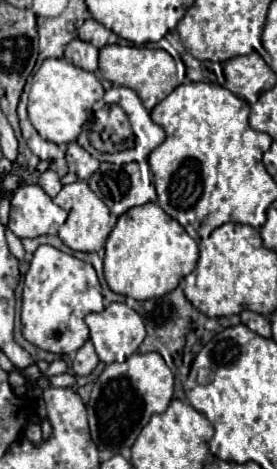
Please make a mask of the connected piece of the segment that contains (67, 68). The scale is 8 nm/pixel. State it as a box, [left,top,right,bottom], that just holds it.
[28,59,104,145]

